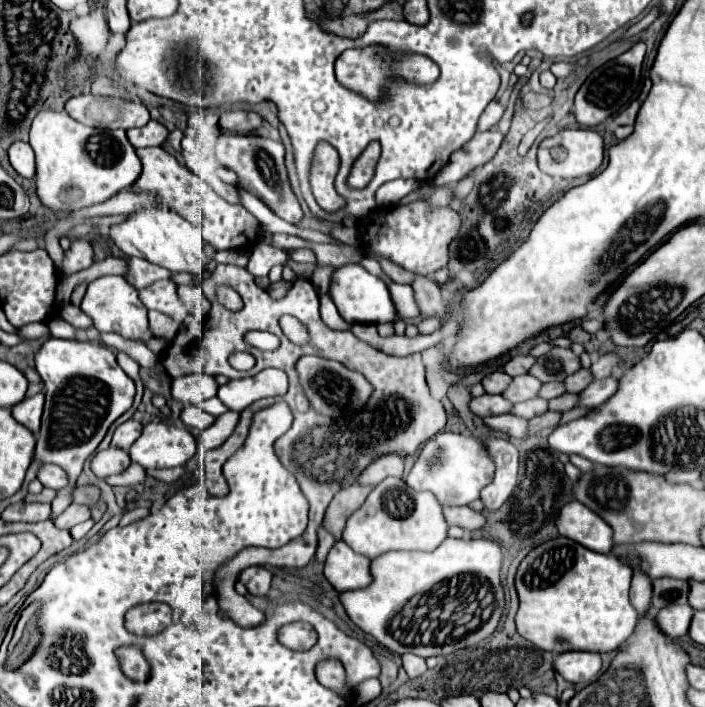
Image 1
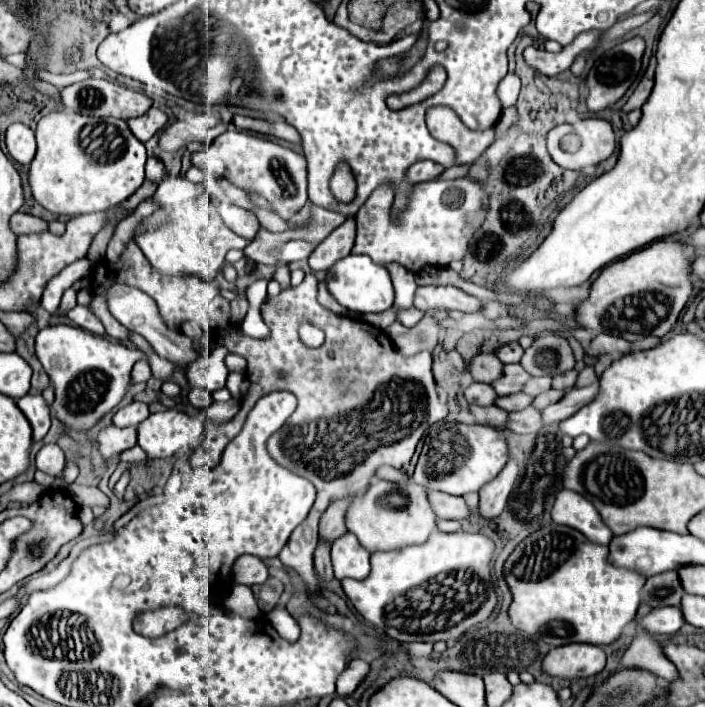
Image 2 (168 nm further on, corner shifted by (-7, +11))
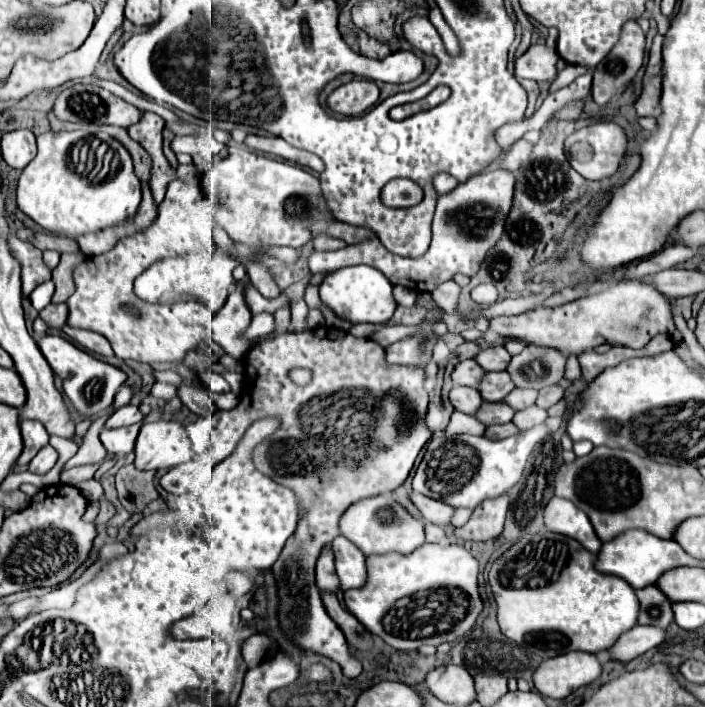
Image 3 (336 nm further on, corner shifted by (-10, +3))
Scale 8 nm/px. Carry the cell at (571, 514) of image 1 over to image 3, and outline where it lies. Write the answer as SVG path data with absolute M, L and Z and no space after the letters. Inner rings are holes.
M552 497L544 507L544 523L548 531L574 537L586 549L590 549L590 553L598 553L602 547L602 541L596 537L594 527L590 525L590 519L572 501Z

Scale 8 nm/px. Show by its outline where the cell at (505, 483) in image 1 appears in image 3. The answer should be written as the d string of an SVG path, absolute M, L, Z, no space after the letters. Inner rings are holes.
M504 493L502 497L482 501L474 509L470 521L464 527L456 529L456 535L462 539L472 539L472 541L488 541L498 537L504 527L508 505L510 505L508 493Z

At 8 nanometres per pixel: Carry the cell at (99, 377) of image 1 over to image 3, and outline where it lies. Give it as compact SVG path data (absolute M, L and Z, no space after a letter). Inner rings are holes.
M46 335L38 341L38 347L46 361L50 363L52 371L62 379L62 389L66 397L82 417L90 419L112 407L116 391L126 383L126 373L122 369L96 359L94 355L76 347L70 339L62 335Z

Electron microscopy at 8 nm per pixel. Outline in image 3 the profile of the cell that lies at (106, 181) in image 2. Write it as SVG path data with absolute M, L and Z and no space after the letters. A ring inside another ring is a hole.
M46 131L38 137L38 155L22 171L16 191L18 207L32 217L40 227L58 235L84 235L110 225L118 225L138 211L142 189L140 179L134 173L134 163L124 145L114 157L114 167L104 181L92 183L88 177L70 169L72 145L82 139L80 131ZM114 169L114 171L112 171Z

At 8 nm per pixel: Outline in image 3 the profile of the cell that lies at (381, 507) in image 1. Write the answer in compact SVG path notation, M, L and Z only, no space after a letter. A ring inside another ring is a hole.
M376 495L360 499L350 505L340 519L340 533L350 539L364 555L386 555L386 553L412 553L424 543L424 519L412 517L400 503L388 495Z

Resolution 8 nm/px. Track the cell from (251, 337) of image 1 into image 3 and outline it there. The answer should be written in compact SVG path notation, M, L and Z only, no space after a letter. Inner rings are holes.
M206 369L204 373L200 373L200 379L202 379L204 385L208 385L208 389L212 393L226 393L226 391L230 391L230 385L226 383L226 379L220 373L212 371L212 369Z

